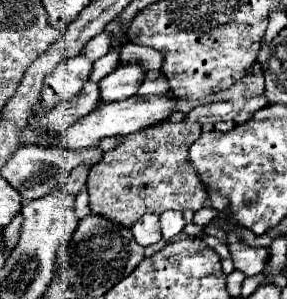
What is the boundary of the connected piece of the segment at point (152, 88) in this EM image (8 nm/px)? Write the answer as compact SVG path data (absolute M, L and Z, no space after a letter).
M149 71L143 85L139 87L139 97L147 97L147 95L163 95L169 93L169 83L165 79L165 75L161 71Z

